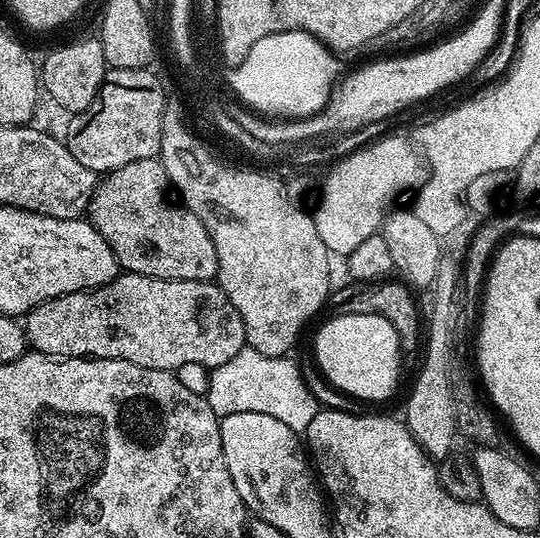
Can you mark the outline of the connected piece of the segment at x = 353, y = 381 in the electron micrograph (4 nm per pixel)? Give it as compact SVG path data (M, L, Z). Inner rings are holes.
M338 314L318 330L314 338L314 358L322 374L338 390L363 398L366 402L382 402L394 394L398 386L398 361L404 358L398 344L396 328L375 314Z

